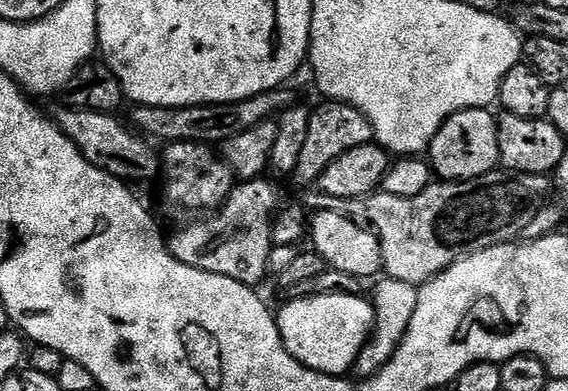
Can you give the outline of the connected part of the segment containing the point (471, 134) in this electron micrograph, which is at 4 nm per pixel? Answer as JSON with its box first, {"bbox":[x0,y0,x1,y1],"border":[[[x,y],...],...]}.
{"bbox":[427,107,499,183],"border":[[[469,107],[465,111],[456,111],[435,133],[429,142],[427,162],[433,168],[438,180],[451,183],[470,182],[498,170],[499,133],[497,132],[498,116],[484,107]]]}

